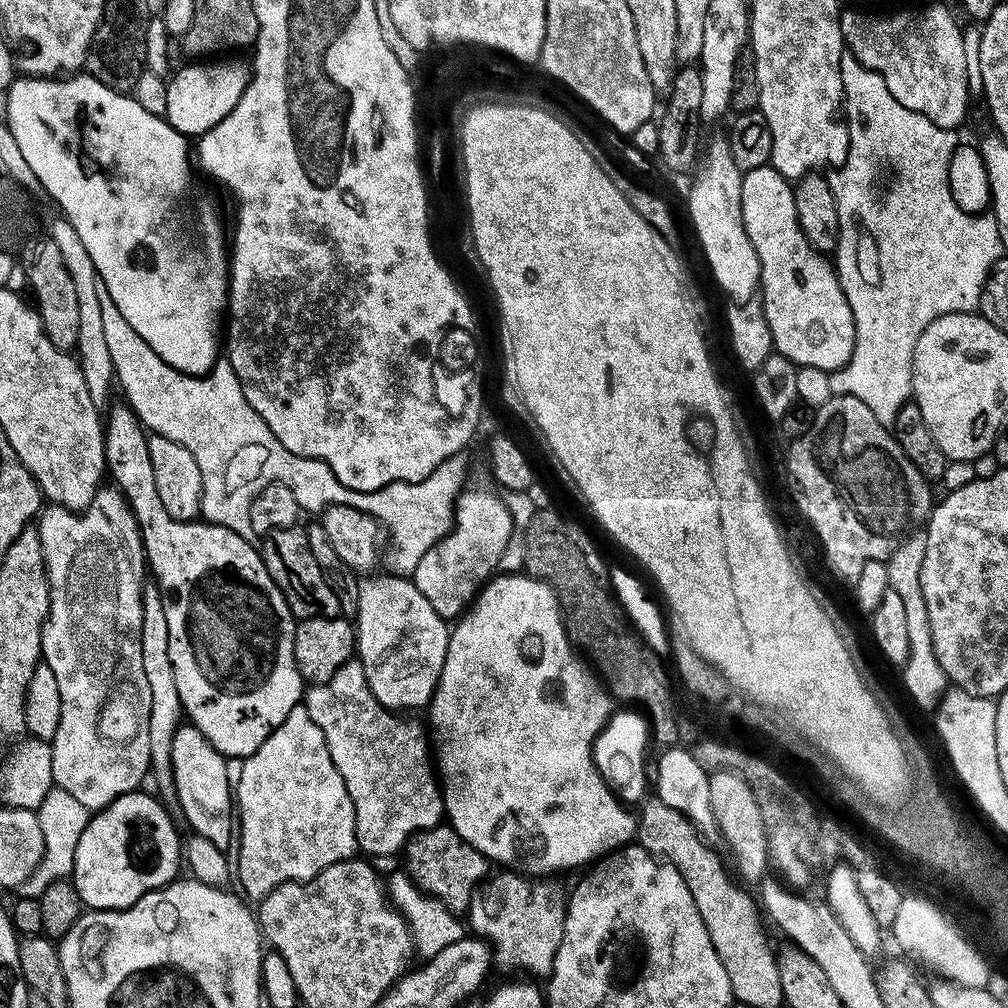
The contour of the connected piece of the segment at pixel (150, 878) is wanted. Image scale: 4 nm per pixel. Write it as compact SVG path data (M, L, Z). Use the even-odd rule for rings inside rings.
M144 790L128 792L89 819L78 841L71 881L76 885L80 899L92 910L119 910L129 908L148 892L165 888L177 879L176 871L182 868L182 836L176 833L168 812L155 795L147 796Z

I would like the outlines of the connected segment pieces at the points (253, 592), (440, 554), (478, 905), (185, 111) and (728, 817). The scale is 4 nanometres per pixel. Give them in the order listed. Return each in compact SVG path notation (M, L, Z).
M119 403L111 405L111 408L113 407L112 413L109 416L107 413L104 424L106 472L110 480L112 476L113 481L111 480L111 483L124 493L124 499L128 501L132 515L136 517L140 538L144 541L147 567L150 569L151 575L152 572L156 575L154 584L166 610L166 630L170 630L170 666L174 666L174 682L178 685L178 698L183 715L218 751L223 752L225 757L246 758L250 754L254 754L254 750L258 750L258 746L262 746L262 742L266 742L269 734L284 721L286 714L290 714L290 710L294 710L301 703L302 697L305 695L306 682L300 677L300 671L294 658L294 634L296 633L297 621L293 617L286 598L278 590L274 578L270 578L264 565L264 557L253 541L244 540L238 534L234 534L234 530L226 530L217 524L175 520L170 518L170 514L166 514L166 506L162 506L162 498L158 498L158 486L154 486L154 465L150 462L150 448L148 446L149 433L127 403Z
M464 490L456 500L455 524L451 531L423 554L410 579L440 616L459 617L476 599L477 592L492 579L513 540L513 520L505 501L492 492Z
M514 870L491 875L472 896L466 920L475 937L493 947L495 965L524 970L541 978L551 975L565 934L567 893L552 878L535 878Z
M216 58L211 62L188 62L175 69L168 80L166 90L166 114L164 119L174 130L189 138L199 138L209 132L234 106L246 90L250 79L247 63L236 58Z
M714 772L709 775L710 782L710 806L712 807L712 819L714 828L720 831L728 852L732 855L731 863L736 863L735 871L740 871L739 879L758 882L769 871L768 839L762 822L762 810L758 810L758 802L754 798L754 790L737 772Z

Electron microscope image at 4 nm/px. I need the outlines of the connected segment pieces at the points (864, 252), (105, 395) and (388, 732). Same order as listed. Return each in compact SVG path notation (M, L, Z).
M846 54L840 63L842 70L842 86L844 87L844 99L842 101L843 115L848 115L848 153L844 156L844 161L840 164L840 169L836 173L831 173L830 183L832 193L834 194L834 202L838 206L838 222L840 223L840 237L836 243L836 251L834 253L834 267L836 275L840 278L840 285L846 294L846 302L850 302L850 310L854 314L854 326L856 327L856 337L854 338L854 354L850 358L850 362L846 362L846 366L842 366L838 371L830 375L830 390L833 396L853 396L862 402L866 402L866 406L870 406L870 411L874 413L874 418L878 418L878 422L891 425L894 418L898 414L898 410L903 404L909 403L912 395L912 359L914 358L914 346L918 342L918 338L922 334L922 330L926 330L926 326L930 326L930 322L934 322L934 318L942 318L942 314L954 314L955 312L976 312L980 306L980 296L984 293L984 284L988 281L990 270L995 266L997 260L1001 259L1002 253L1005 251L1002 242L998 238L998 222L992 220L988 214L973 214L964 212L954 202L954 198L950 194L950 186L948 185L948 167L950 166L950 158L954 154L958 143L957 133L950 128L940 128L934 122L930 122L930 118L926 118L922 114L918 114L914 110L910 110L906 106L902 106L902 102L898 102L898 98L894 98L894 94L890 94L890 90L886 90L886 82L874 70L870 70L866 66L862 66L862 62L858 62L858 58L854 58L851 54Z
M57 218L46 232L54 242L58 242L58 250L62 250L62 262L66 262L66 270L70 270L70 278L74 278L74 290L78 290L78 342L74 352L84 375L84 388L90 390L94 406L103 409L113 399L112 384L114 388L116 371L110 358L110 346L106 346L106 333L102 327L102 302L98 302L100 281L96 267L86 246L82 246L82 238L78 238L78 230L74 230L69 220Z
M359 659L347 660L328 684L311 685L306 707L322 730L330 758L346 782L350 802L354 802L356 847L361 853L392 856L397 851L397 855L417 832L434 828L445 819L444 793L434 771L425 725L399 720L395 711L382 708L368 690Z

